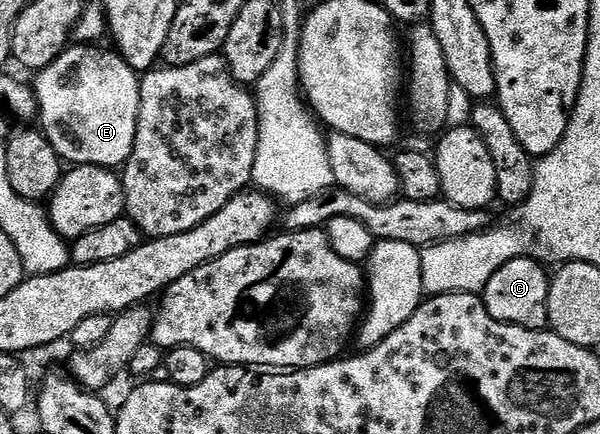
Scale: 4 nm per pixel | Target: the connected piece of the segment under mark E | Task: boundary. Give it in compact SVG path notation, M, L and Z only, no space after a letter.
M69 45L46 69L38 72L34 82L36 104L40 107L38 123L65 164L120 169L134 149L141 76L115 50L103 51L102 48L100 45Z

